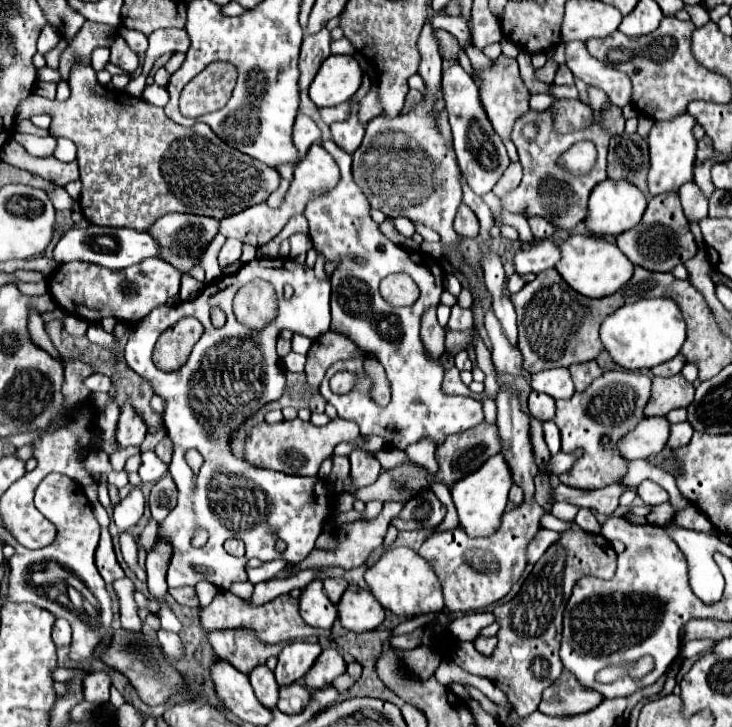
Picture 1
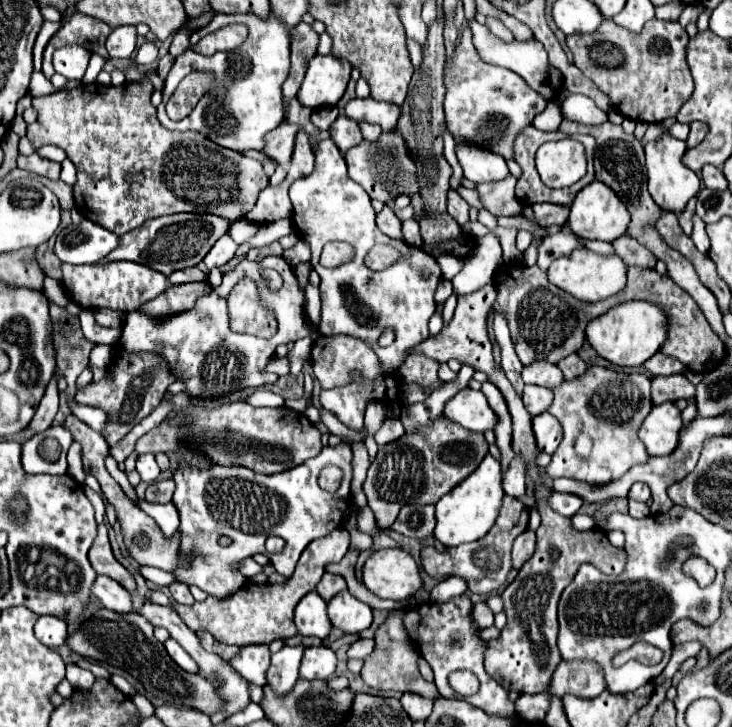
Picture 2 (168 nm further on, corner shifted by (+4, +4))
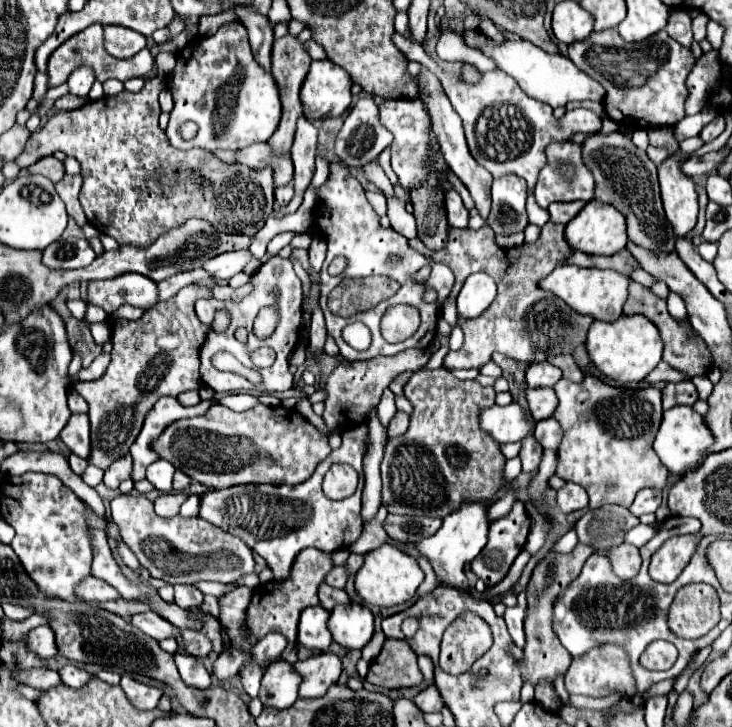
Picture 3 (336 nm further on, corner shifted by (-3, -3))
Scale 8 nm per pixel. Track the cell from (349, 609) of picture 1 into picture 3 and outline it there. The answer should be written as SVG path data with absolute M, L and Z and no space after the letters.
M362 604L334 606L328 628L344 648L364 648L374 634L374 614Z

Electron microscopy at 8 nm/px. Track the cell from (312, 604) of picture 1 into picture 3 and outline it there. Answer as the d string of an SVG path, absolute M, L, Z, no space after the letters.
M320 604L310 606L302 610L300 626L298 626L298 644L314 650L326 652L332 644L332 634L328 630L328 610L324 610Z

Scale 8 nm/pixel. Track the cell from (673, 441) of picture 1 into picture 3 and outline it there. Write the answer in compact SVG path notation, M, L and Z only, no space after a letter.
M694 376L692 382L694 382L694 386L698 388L698 396L700 396L700 400L708 400L708 396L712 394L714 384L712 384L706 376Z

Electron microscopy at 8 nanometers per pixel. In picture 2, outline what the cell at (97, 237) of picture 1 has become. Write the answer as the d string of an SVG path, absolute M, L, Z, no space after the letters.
M83 219L79 225L65 227L55 241L53 253L71 265L97 263L117 247L119 237L101 225Z

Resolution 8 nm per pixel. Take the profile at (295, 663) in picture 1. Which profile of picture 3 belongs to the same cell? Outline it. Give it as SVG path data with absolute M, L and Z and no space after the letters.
M284 660L272 662L262 676L260 688L262 704L274 708L290 708L298 700L300 682L302 678L292 664Z

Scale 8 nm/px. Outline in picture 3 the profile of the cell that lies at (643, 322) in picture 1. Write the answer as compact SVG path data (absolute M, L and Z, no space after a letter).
M642 314L634 316L620 316L614 322L602 322L596 320L590 326L586 348L590 354L590 360L596 364L598 370L602 370L606 376L618 380L618 382L640 382L644 380L662 360L664 342L660 336L660 330Z

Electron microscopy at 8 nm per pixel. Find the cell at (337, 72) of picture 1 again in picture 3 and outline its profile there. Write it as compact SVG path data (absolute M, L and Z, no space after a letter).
M330 60L312 62L302 84L302 106L306 118L336 118L352 102L352 78Z

